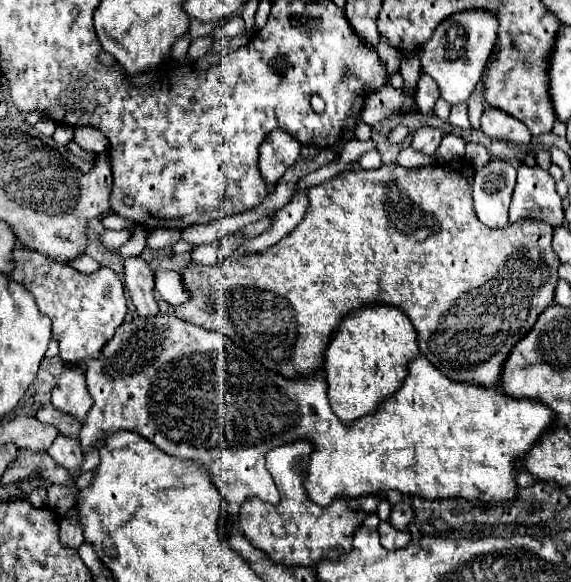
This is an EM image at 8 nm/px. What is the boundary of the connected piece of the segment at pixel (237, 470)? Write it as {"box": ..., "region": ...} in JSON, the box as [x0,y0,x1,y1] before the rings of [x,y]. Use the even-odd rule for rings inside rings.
{"box":[79,312,553,506],"region":[[[165,312],[147,318],[137,316],[131,322],[121,324],[115,330],[115,336],[101,348],[101,354],[97,358],[81,360],[81,368],[85,370],[87,390],[93,398],[93,406],[79,435],[84,454],[82,474],[98,466],[94,465],[94,459],[90,459],[93,442],[121,430],[131,430],[171,456],[205,464],[221,496],[235,506],[253,496],[259,496],[269,504],[279,504],[277,488],[265,468],[265,454],[271,448],[297,440],[307,440],[313,446],[309,462],[301,468],[301,474],[305,476],[303,488],[309,500],[319,506],[331,506],[335,500],[349,500],[387,490],[399,490],[423,498],[463,496],[481,504],[513,500],[517,492],[513,480],[515,464],[519,456],[523,456],[537,438],[549,430],[553,420],[553,412],[537,400],[511,398],[495,388],[453,382],[433,368],[425,356],[417,356],[407,364],[407,376],[401,388],[387,396],[377,406],[375,414],[361,416],[347,426],[331,412],[323,366],[309,376],[299,376],[295,380],[283,378],[261,366],[245,350],[241,350],[239,356],[239,346],[227,336]]]}

